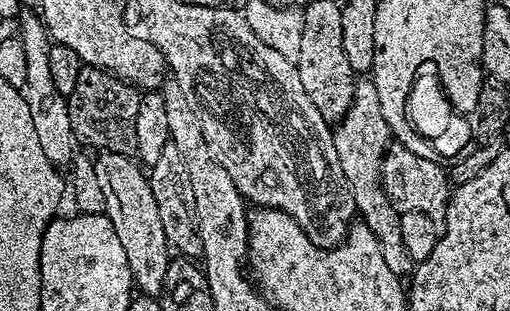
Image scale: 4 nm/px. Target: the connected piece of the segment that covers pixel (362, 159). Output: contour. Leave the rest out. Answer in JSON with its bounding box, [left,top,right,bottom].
[333,81,413,276]

